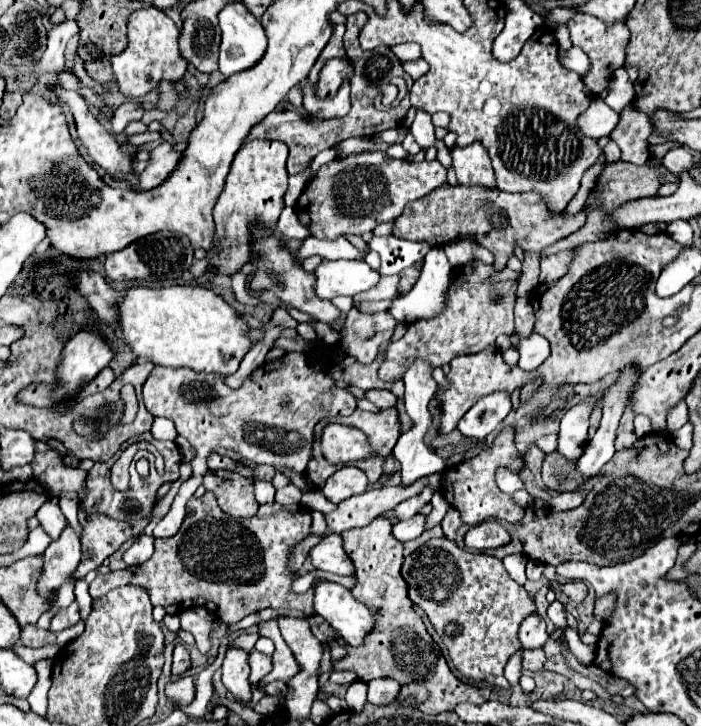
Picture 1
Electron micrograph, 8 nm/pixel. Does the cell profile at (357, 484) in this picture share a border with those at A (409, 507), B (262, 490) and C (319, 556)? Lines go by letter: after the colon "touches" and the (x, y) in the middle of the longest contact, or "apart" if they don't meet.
A: apart
B: apart
C: apart

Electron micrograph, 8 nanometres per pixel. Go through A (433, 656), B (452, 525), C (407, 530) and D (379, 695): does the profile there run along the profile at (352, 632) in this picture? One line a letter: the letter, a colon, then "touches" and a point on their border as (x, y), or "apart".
A: touches (368, 631)
B: apart
C: apart
D: apart

